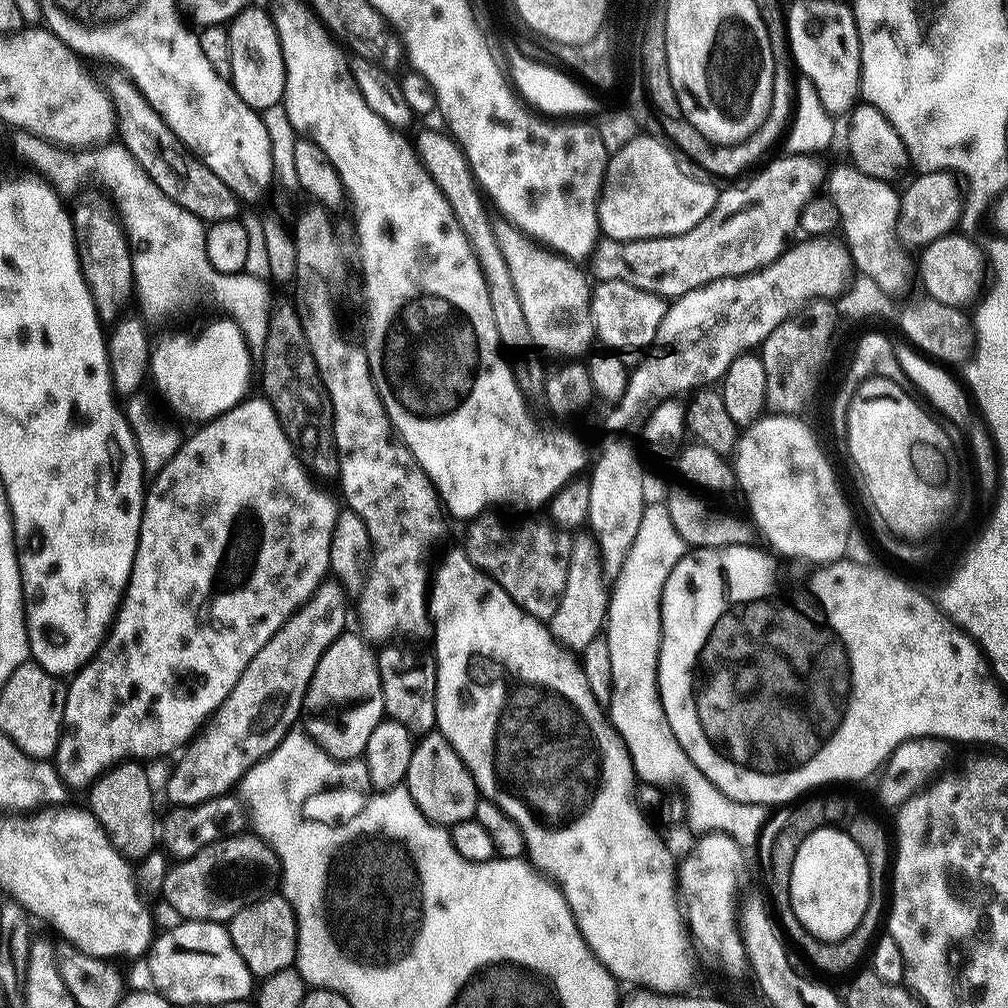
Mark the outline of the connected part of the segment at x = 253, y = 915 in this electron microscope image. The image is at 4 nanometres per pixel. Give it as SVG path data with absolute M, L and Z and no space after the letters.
M283 894L264 896L258 902L246 906L226 927L234 950L242 962L244 975L253 985L269 984L277 980L283 972L289 971L296 962L296 912Z

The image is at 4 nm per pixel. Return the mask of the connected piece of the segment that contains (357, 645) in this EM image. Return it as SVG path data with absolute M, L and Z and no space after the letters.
M340 636L322 654L314 678L310 678L302 713L303 727L315 744L341 762L363 757L370 734L385 719L377 653L356 636Z

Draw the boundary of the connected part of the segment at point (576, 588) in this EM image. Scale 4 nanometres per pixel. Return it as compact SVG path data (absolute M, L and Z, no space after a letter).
M592 534L580 536L572 544L572 549L567 549L566 559L568 561L568 569L566 570L566 586L562 590L562 598L558 602L558 610L554 610L550 627L552 636L558 643L564 645L565 648L573 653L579 654L583 652L589 642L601 635L605 631L606 621L608 618L608 597L610 595L610 584L604 574L604 561L600 557L600 547L596 542L596 538Z

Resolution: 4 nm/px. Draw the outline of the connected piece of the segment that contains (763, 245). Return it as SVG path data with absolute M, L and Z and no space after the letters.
M783 154L777 160L772 160L757 176L749 175L745 184L736 184L719 193L716 204L690 230L681 236L659 236L649 240L610 240L597 239L590 255L592 262L591 275L597 281L621 280L630 286L638 286L647 292L653 292L665 298L675 298L686 294L690 290L698 290L715 280L730 278L731 276L745 276L751 272L758 272L766 265L774 263L789 247L795 233L800 227L800 218L804 214L808 203L825 187L826 172L821 157L816 154L797 156Z

